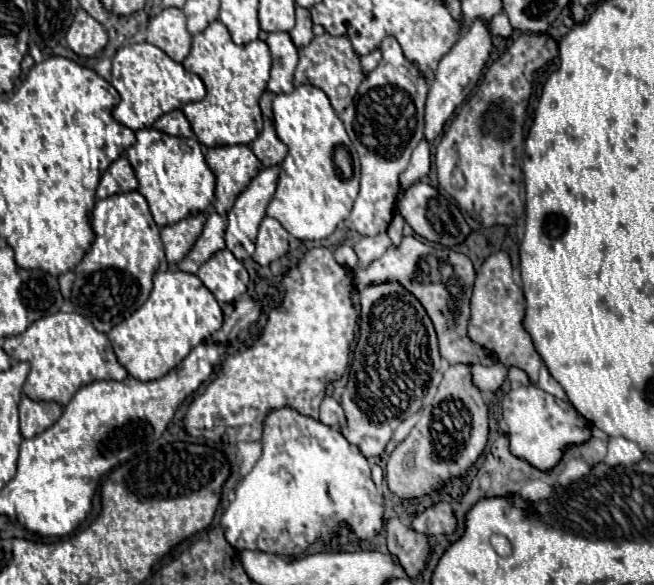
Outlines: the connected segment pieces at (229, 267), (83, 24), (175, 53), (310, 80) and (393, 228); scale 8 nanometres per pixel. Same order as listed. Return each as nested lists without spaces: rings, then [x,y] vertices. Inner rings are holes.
[[[219,250],[211,260],[207,260],[199,268],[197,278],[209,288],[219,304],[233,304],[247,292],[249,284],[245,266],[229,250]]]
[[[79,10],[67,32],[67,46],[79,58],[93,58],[107,44],[107,32],[85,10]]]
[[[163,8],[157,16],[151,16],[147,24],[147,40],[157,48],[161,48],[171,60],[183,62],[191,50],[191,34],[187,32],[185,26],[185,14],[179,8]]]
[[[329,34],[315,36],[305,48],[299,50],[299,66],[295,72],[295,80],[323,90],[337,114],[351,104],[363,78],[365,76],[361,72],[359,56],[353,52],[353,48],[345,36],[339,36],[339,38],[329,36]]]
[[[394,216],[391,221],[387,232],[389,232],[389,238],[391,242],[393,242],[393,246],[397,246],[399,242],[401,242],[401,230],[406,223],[403,222],[403,218],[401,216]]]

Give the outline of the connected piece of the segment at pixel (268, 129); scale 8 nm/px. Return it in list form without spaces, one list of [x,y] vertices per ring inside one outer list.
[[[261,102],[261,108],[263,108],[263,130],[259,132],[259,138],[253,142],[251,150],[261,160],[261,164],[269,168],[283,162],[283,158],[287,156],[287,146],[275,134],[273,122],[269,118],[271,116],[269,102]]]

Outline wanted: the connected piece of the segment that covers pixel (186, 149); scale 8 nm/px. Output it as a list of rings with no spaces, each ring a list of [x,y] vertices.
[[[155,128],[137,130],[137,142],[127,150],[127,158],[139,180],[139,192],[145,196],[155,224],[169,226],[187,216],[207,212],[215,200],[215,176],[209,170],[201,146],[195,138],[177,138]]]

